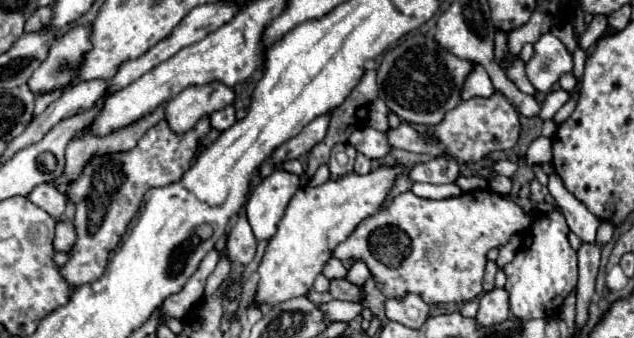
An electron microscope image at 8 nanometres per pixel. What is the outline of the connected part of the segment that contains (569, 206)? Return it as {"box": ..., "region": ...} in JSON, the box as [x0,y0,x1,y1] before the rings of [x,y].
{"box":[548,174,600,242],"region":[[[552,174],[552,176],[550,176],[550,182],[548,182],[548,190],[550,190],[550,194],[554,196],[560,212],[564,214],[568,228],[570,228],[576,236],[580,236],[580,240],[584,240],[584,242],[594,242],[600,220],[598,220],[596,216],[592,216],[592,212],[588,212],[588,208],[584,208],[584,204],[580,204],[580,200],[576,200],[576,198],[574,198],[564,186],[560,186],[560,184],[562,184],[560,176],[558,176],[558,174]]]}

